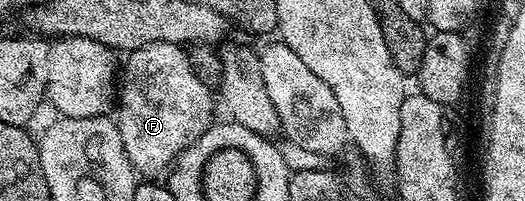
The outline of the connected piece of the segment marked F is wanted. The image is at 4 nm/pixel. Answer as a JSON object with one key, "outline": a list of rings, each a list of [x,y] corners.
{"outline":[[[181,45],[142,46],[127,53],[125,60],[128,61],[124,64],[124,77],[121,75],[118,80],[120,102],[118,98],[114,112],[122,134],[122,146],[141,177],[160,178],[206,129],[212,127],[214,92],[198,78],[198,74],[194,74],[187,51]]]}

